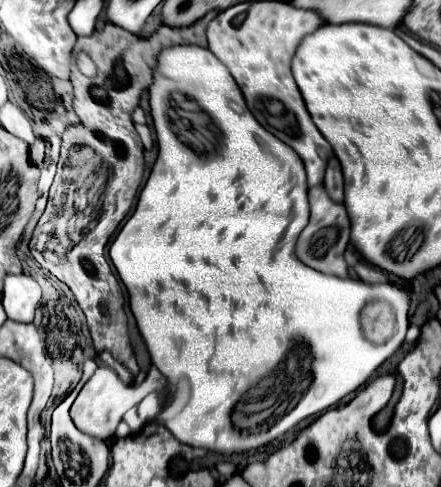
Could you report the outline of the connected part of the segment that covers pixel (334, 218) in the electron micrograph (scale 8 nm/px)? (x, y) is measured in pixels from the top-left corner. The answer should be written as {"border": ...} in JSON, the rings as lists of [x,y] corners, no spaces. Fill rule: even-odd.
{"border":[[[315,186],[309,190],[309,204],[311,204],[311,218],[297,240],[297,248],[295,248],[297,258],[313,270],[347,278],[347,264],[343,252],[349,242],[349,218],[345,206],[333,202],[323,186]]]}

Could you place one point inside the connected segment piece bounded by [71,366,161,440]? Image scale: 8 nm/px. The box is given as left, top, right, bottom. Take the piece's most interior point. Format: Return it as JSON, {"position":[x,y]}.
{"position":[100,406]}

